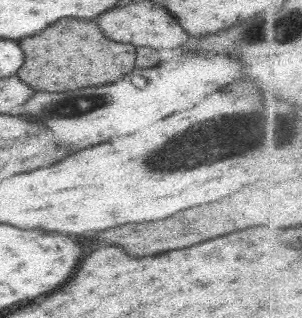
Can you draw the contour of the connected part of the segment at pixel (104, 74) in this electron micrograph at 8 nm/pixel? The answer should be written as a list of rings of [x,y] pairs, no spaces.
[[[60,19],[52,25],[48,25],[42,33],[32,35],[32,37],[24,37],[18,45],[20,45],[24,57],[34,63],[34,77],[18,75],[18,79],[22,79],[34,91],[60,93],[66,89],[80,89],[80,87],[88,87],[88,85],[104,85],[108,81],[120,79],[122,75],[126,75],[134,67],[134,47],[132,45],[108,41],[92,21],[82,21],[82,19]]]

